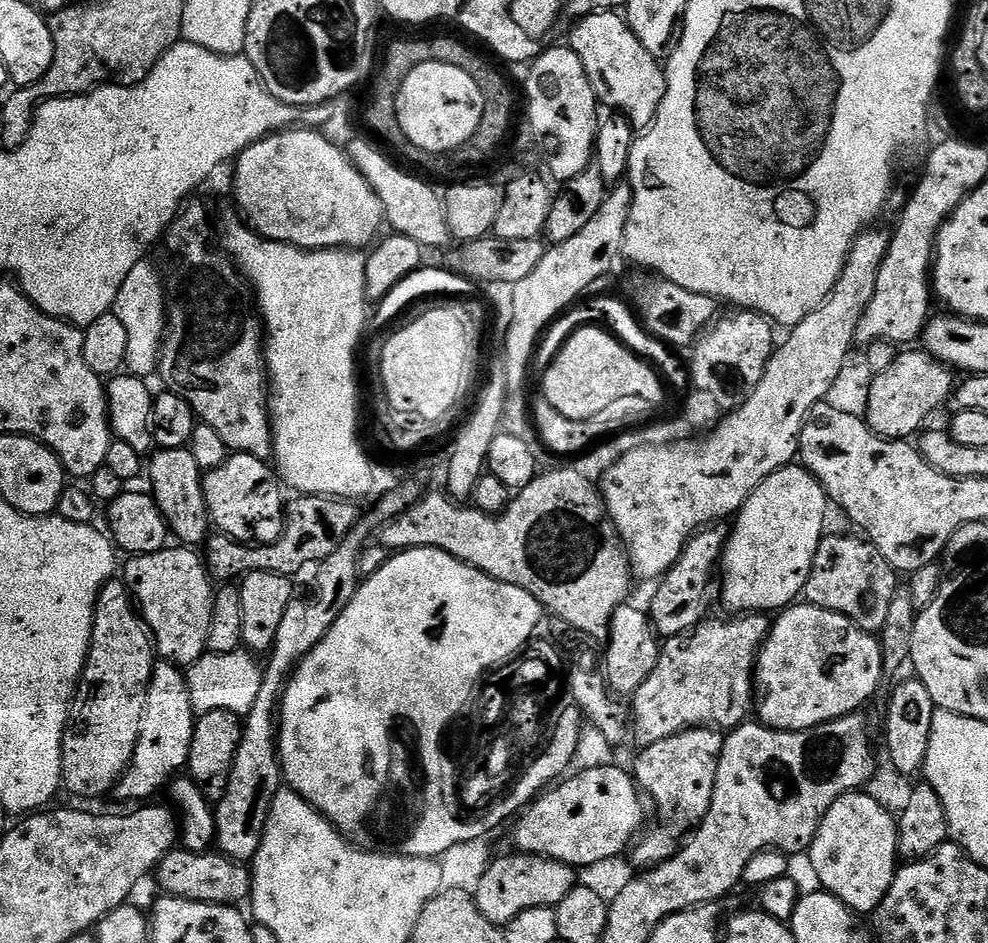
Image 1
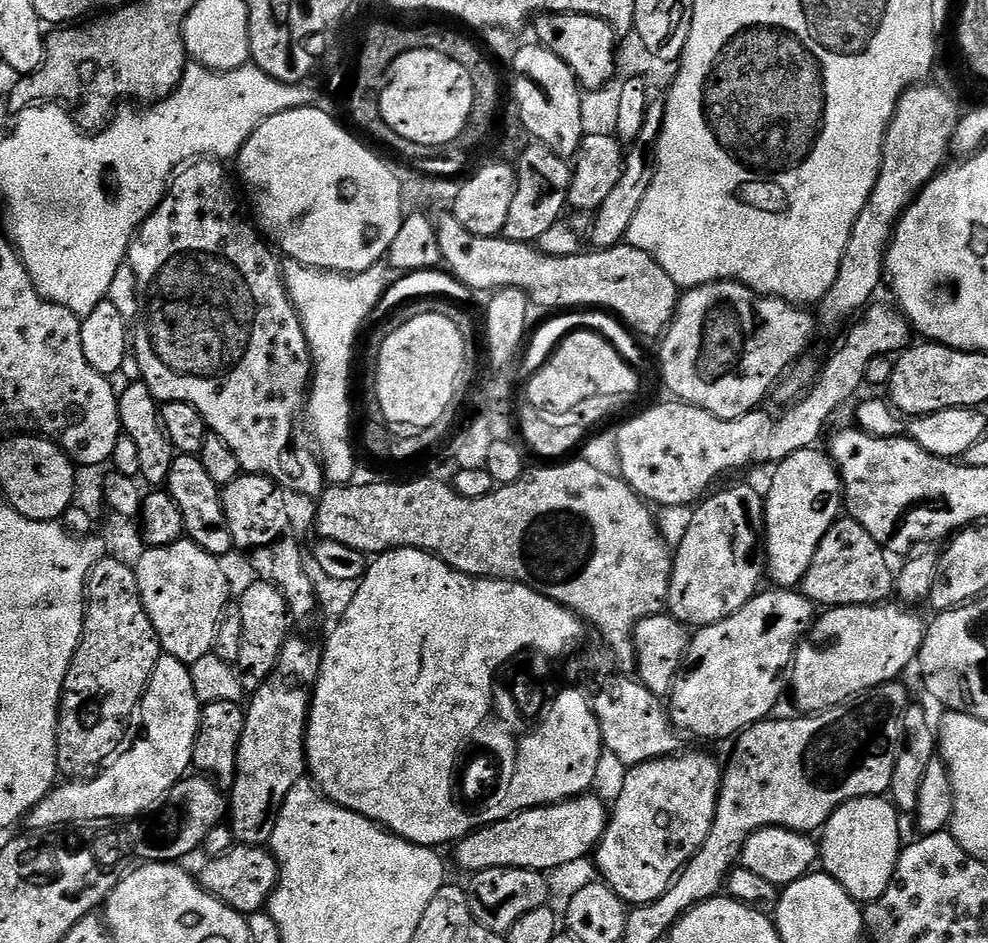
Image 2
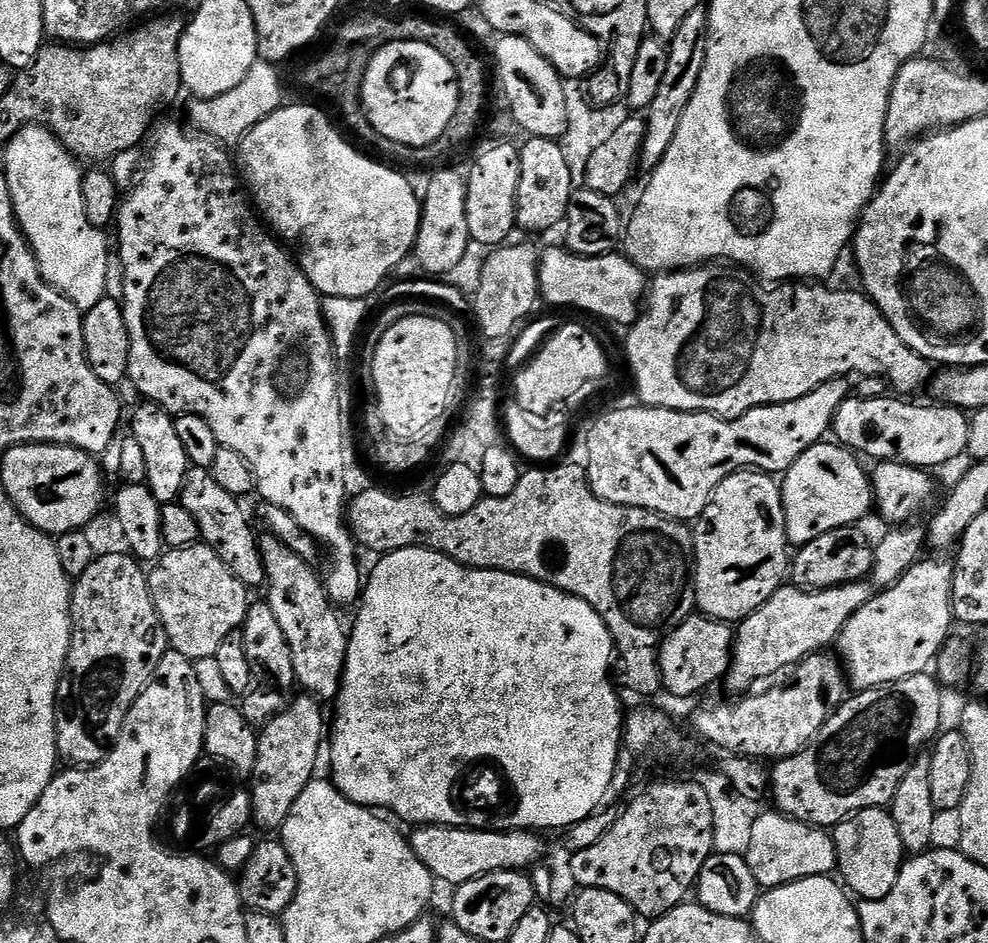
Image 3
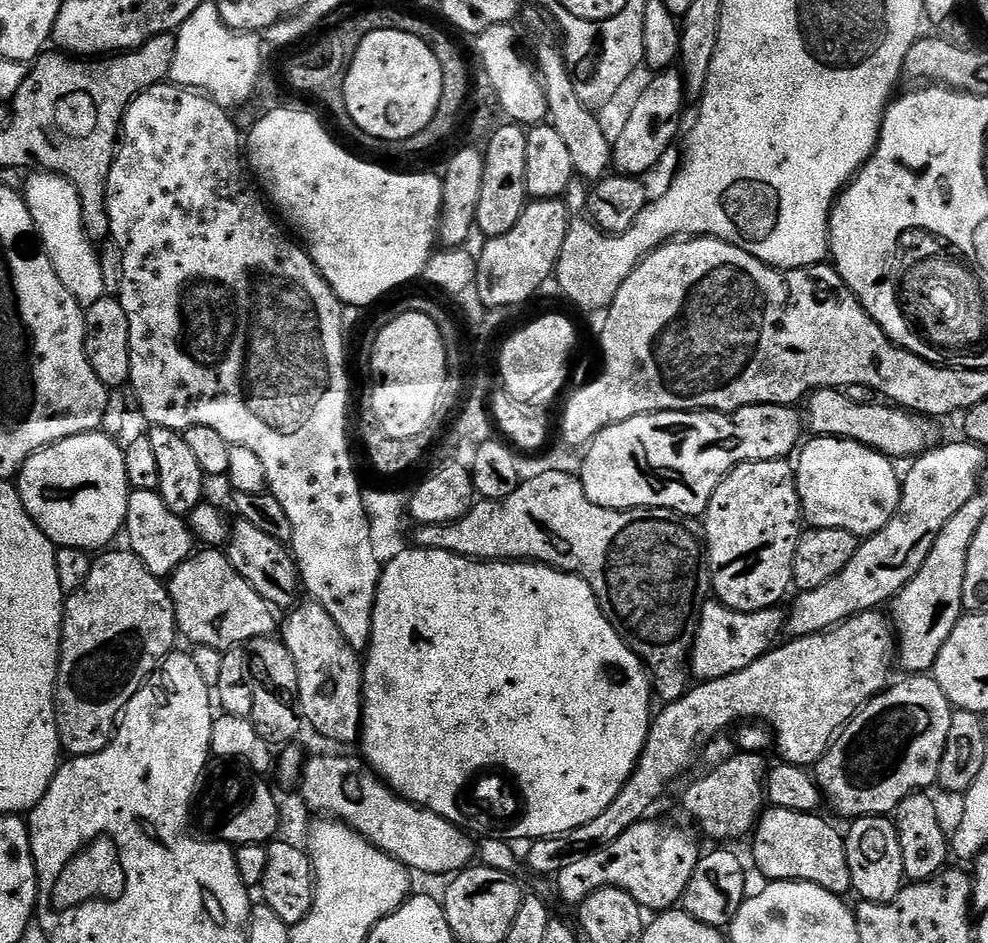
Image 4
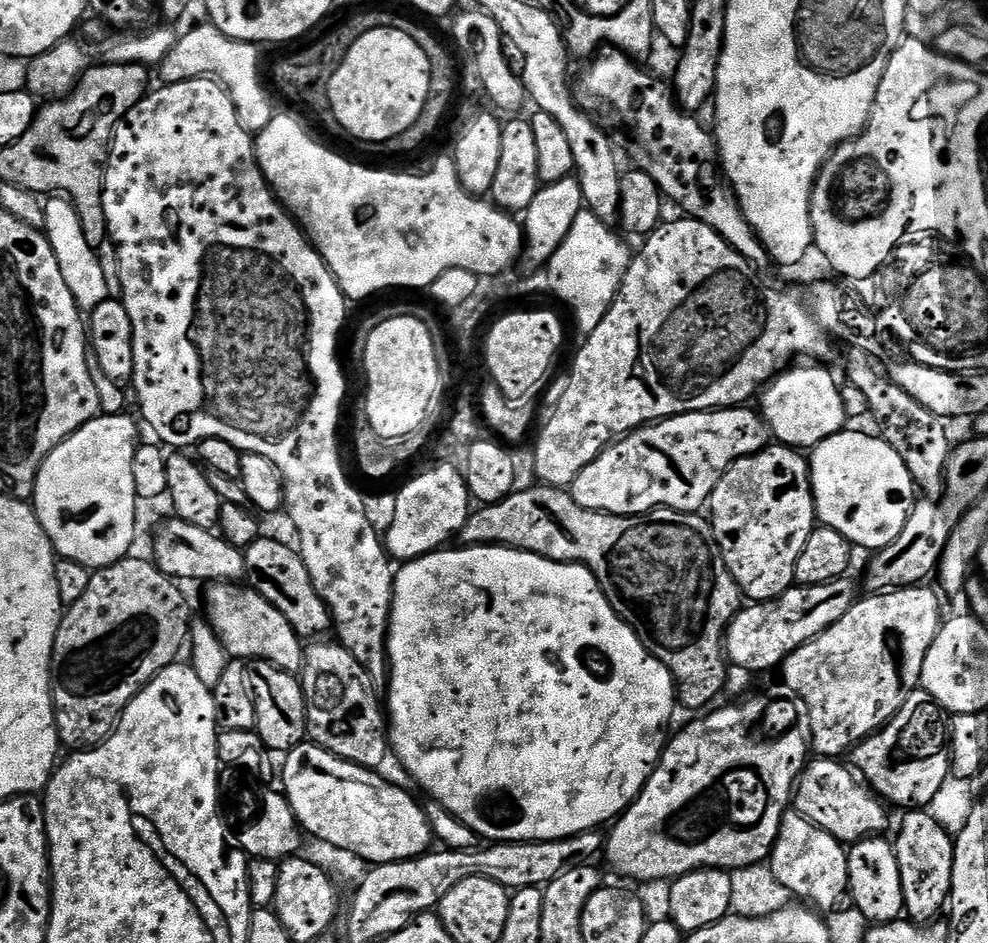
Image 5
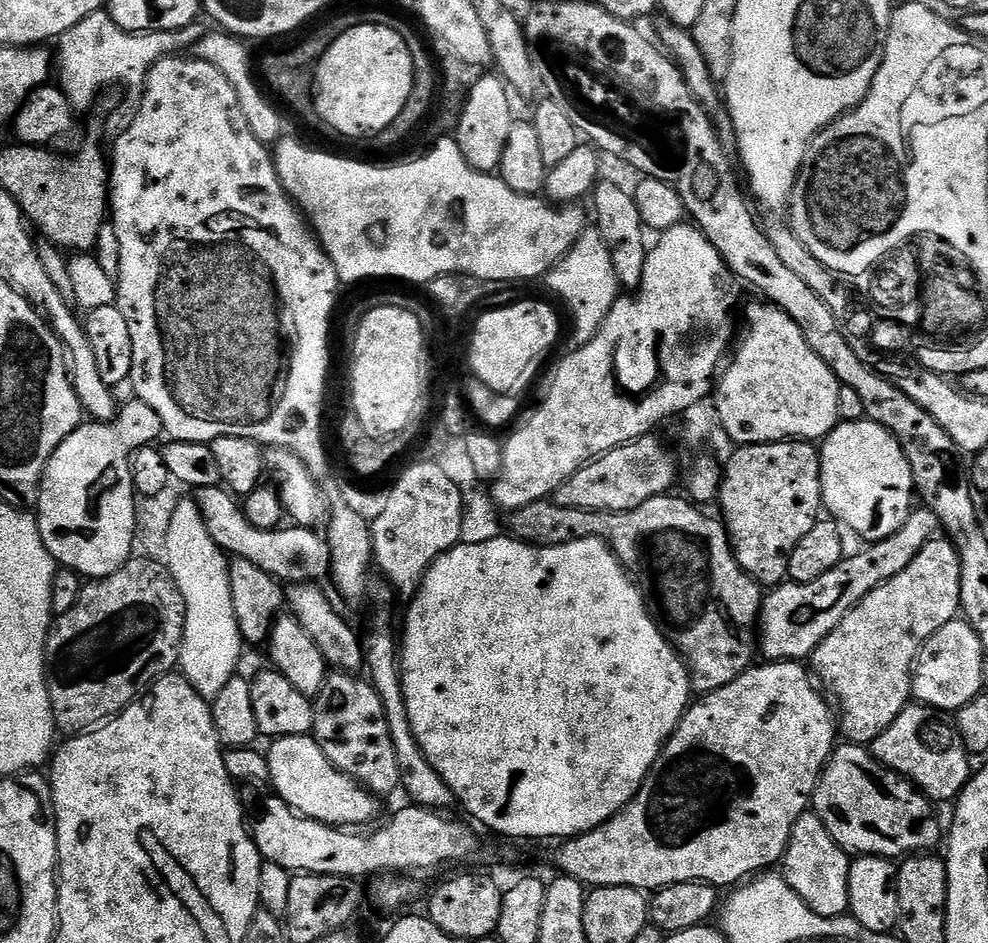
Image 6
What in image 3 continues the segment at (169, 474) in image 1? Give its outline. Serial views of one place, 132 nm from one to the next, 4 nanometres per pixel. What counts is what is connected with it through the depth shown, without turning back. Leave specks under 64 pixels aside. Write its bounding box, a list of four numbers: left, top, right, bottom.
[178,467,265,590]

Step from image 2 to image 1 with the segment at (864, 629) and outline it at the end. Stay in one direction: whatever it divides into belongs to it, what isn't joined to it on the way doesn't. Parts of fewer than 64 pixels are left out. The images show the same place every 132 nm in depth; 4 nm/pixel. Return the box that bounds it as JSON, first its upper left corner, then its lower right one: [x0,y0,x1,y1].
[754,602,886,732]

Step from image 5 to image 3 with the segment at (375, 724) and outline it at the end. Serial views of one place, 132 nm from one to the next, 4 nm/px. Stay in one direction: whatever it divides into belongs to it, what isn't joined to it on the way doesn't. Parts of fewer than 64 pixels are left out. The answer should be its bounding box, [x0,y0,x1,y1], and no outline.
[258,534,349,702]

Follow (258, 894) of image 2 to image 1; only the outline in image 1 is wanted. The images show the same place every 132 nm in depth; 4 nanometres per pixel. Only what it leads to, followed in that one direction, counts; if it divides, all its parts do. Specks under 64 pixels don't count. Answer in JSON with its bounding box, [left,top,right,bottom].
[154,850,252,905]

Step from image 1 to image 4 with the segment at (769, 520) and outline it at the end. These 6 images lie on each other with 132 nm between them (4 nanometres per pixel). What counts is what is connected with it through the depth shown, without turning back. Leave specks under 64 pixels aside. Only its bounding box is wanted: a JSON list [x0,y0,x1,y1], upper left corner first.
[794,436,902,538]

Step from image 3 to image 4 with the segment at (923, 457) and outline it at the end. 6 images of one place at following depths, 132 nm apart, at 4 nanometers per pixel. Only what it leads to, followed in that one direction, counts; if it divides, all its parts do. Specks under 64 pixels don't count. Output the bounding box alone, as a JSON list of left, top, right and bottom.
[806,388,941,458]

